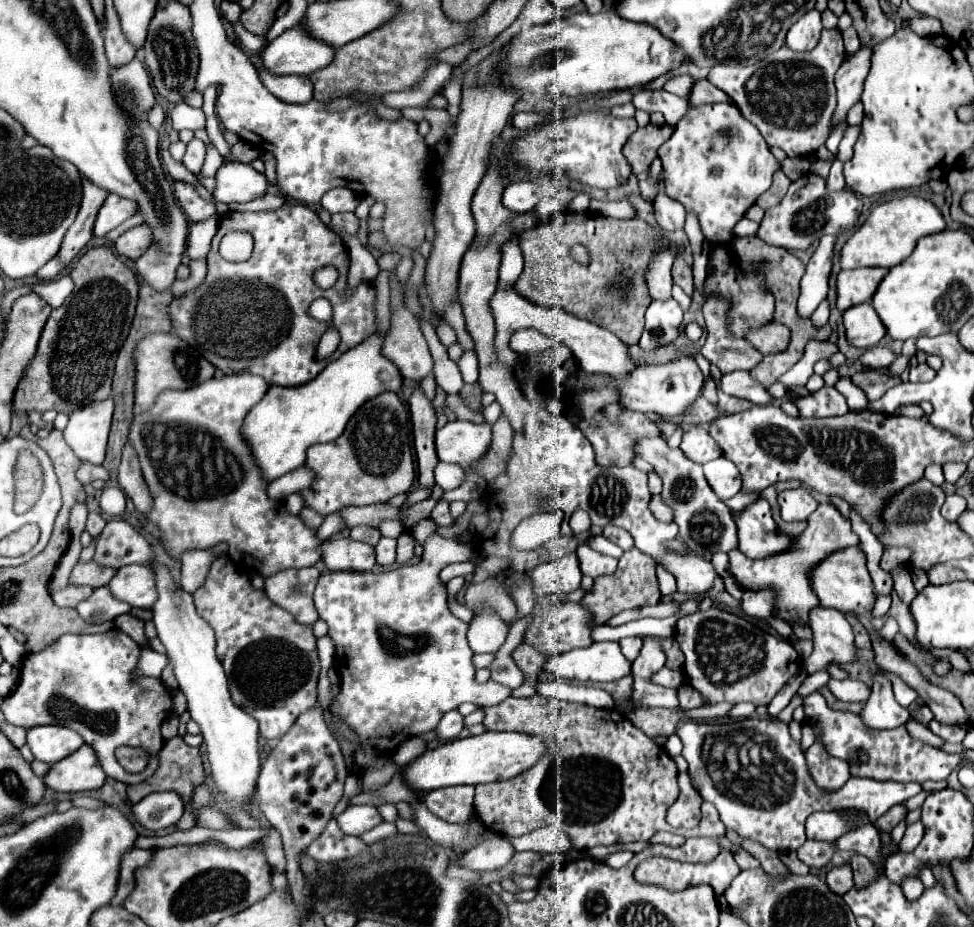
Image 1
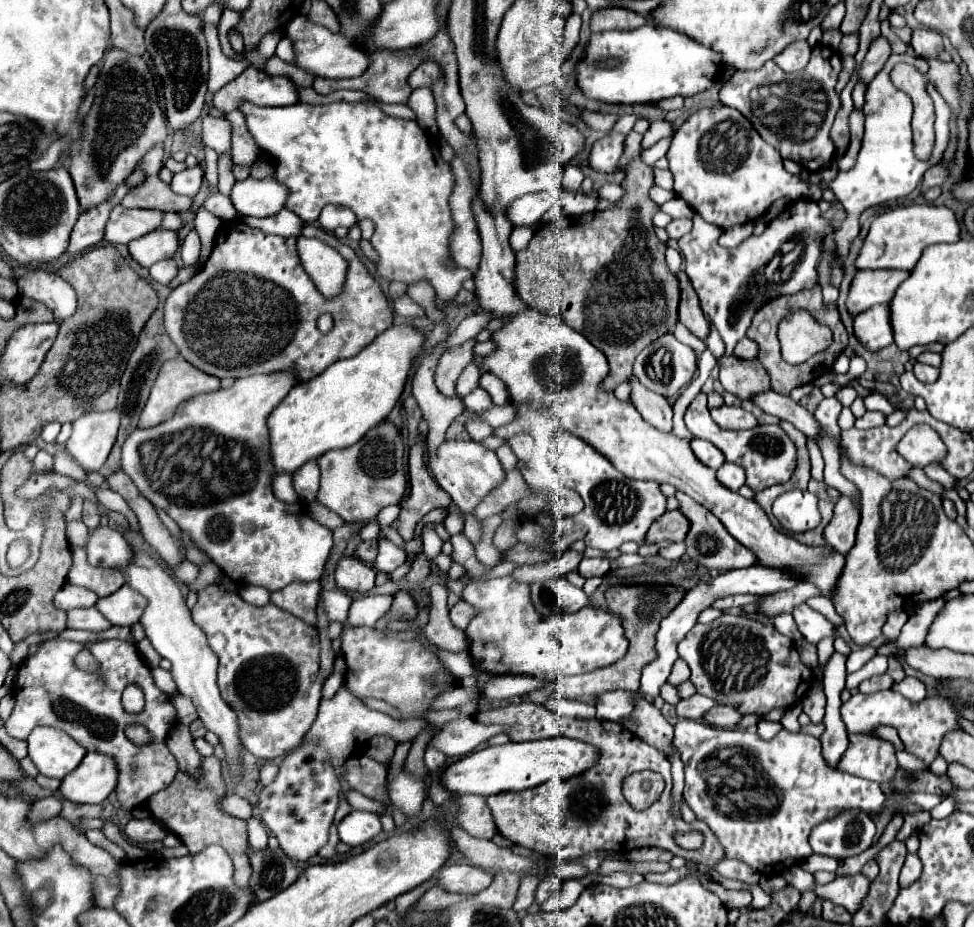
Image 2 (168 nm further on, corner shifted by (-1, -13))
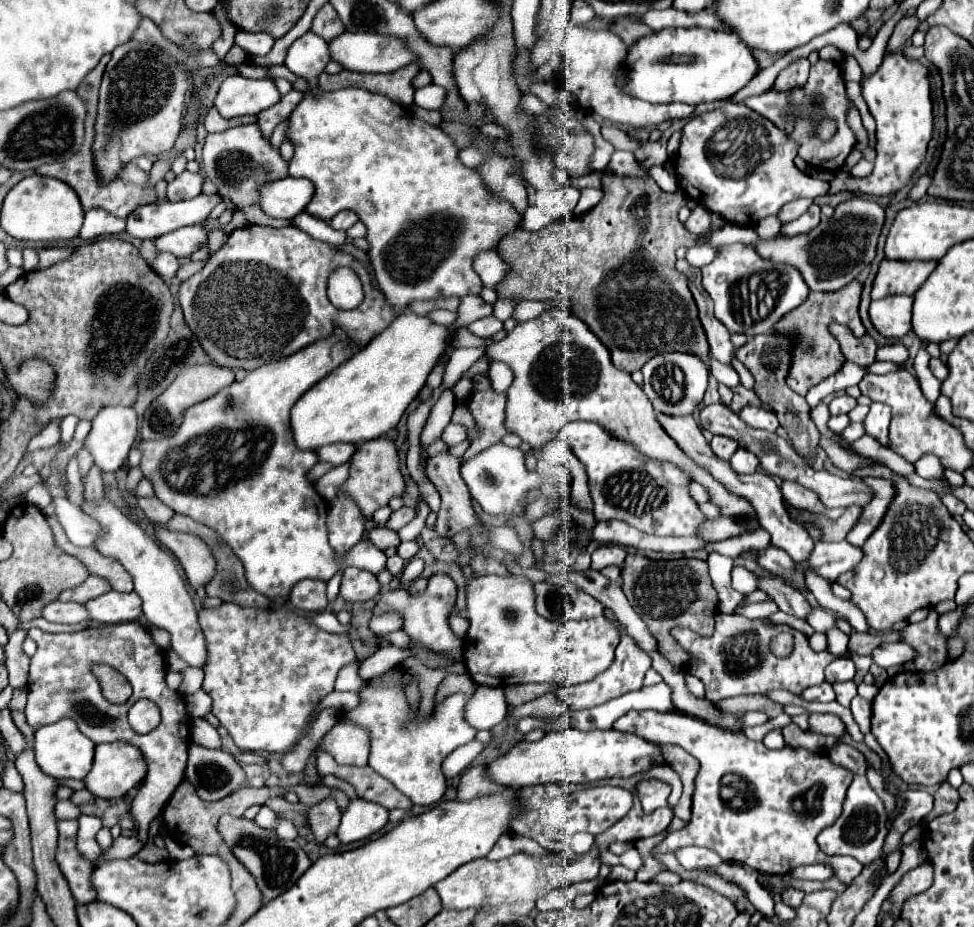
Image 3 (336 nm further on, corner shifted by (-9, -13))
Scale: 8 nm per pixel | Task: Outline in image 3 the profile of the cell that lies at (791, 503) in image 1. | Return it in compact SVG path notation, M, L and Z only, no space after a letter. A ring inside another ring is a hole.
M792 481L782 483L782 495L784 495L784 501L794 509L808 511L808 513L814 513L814 515L824 515L832 521L836 521L842 515L842 509L826 507L812 489L808 489L800 483L792 483Z

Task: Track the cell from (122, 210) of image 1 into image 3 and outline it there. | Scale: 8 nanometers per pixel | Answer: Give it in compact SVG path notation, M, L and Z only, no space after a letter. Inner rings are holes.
M200 193L188 201L144 205L126 217L126 233L138 239L156 239L164 233L204 221L216 203L220 203L218 195Z

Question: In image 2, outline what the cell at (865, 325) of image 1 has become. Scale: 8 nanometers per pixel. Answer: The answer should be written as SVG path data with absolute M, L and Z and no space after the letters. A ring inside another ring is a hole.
M874 305L854 317L854 335L860 343L870 349L878 351L894 343L894 331L890 323L890 305Z

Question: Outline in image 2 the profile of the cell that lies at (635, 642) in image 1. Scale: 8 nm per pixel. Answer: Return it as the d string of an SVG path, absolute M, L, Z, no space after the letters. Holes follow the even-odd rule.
M454 535L450 537L450 543L452 559L462 563L470 577L462 591L462 599L478 611L466 627L466 635L468 653L480 673L530 675L542 681L556 681L556 677L608 667L626 655L628 639L620 617L600 607L584 607L578 613L554 613L542 617L532 607L530 587L526 583L520 583L510 575L476 581L486 575L490 567L478 563L466 535Z

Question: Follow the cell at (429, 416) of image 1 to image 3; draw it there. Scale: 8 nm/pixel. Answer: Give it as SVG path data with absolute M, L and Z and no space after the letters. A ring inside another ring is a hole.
M418 505L416 507L402 507L402 509L398 509L398 511L392 513L392 517L388 519L386 527L392 529L392 531L398 531L400 527L408 525L416 515L418 515Z

